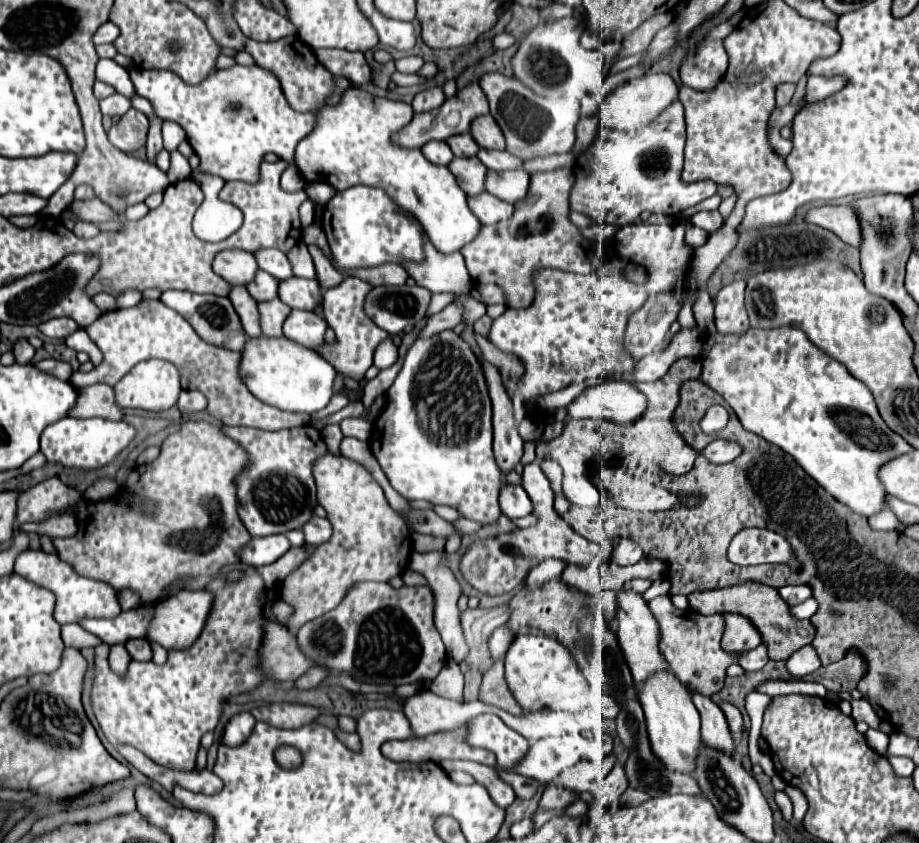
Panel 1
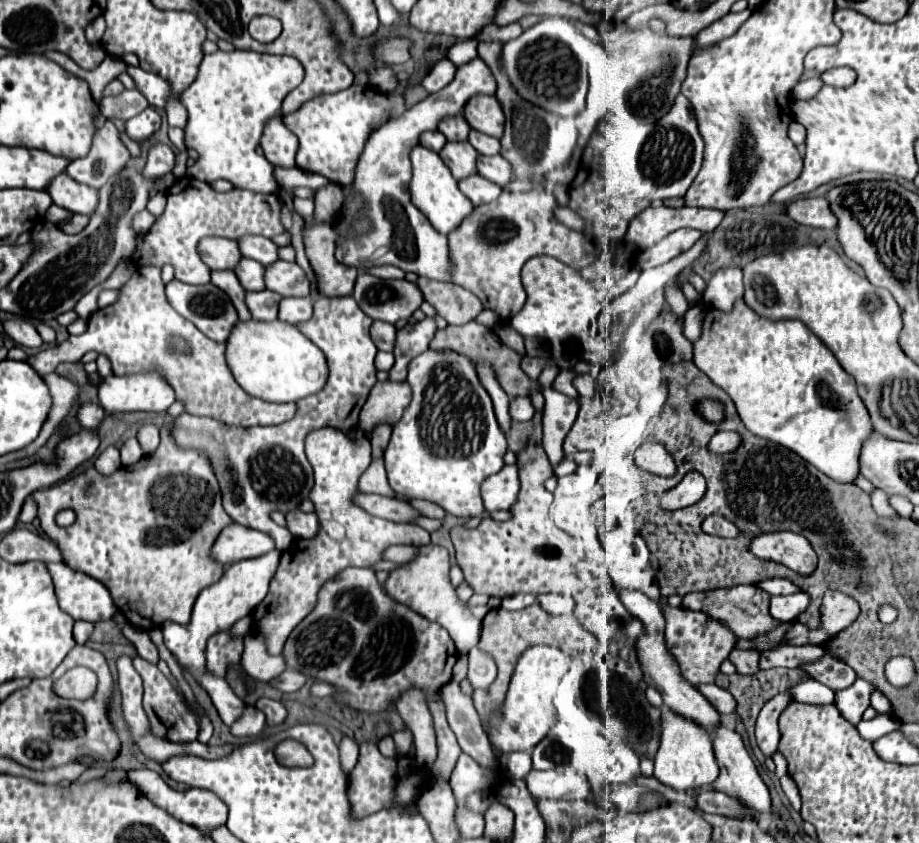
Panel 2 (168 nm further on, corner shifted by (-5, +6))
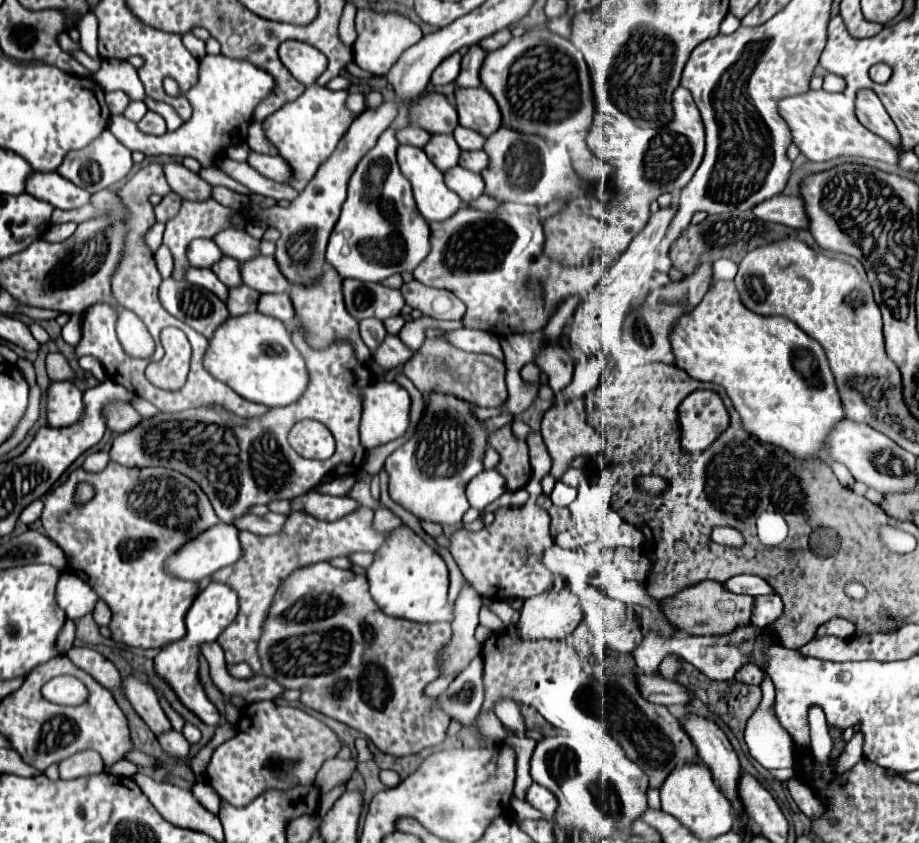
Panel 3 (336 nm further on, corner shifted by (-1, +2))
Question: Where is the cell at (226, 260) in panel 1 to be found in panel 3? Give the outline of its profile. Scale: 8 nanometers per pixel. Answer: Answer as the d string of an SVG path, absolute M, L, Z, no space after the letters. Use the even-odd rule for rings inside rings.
M192 240L186 250L188 262L198 268L210 268L212 264L216 264L220 260L220 256L222 256L222 252L220 252L220 248L214 246L212 240Z

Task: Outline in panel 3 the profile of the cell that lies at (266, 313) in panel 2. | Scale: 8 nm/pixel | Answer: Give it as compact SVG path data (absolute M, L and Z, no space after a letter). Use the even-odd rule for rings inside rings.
M236 286L236 290L228 288L228 312L230 316L240 316L240 314L248 314L248 312L256 312L256 304L258 304L258 296L260 292L248 288L248 286Z

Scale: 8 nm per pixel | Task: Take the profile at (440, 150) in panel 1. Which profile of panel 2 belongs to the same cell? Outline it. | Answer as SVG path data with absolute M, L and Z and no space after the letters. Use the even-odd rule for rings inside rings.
M438 130L436 132L424 132L422 136L420 136L420 144L424 146L424 148L428 148L428 150L434 150L434 152L440 152L444 146L446 146L446 138L444 138L444 134L440 134Z

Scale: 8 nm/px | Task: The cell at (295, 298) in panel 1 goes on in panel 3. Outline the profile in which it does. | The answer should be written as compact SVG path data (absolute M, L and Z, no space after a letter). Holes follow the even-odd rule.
M262 256L252 258L252 262L246 262L240 266L240 276L244 278L244 284L258 290L260 294L264 292L286 292L290 288L288 280L282 276L278 270L278 264L272 256Z

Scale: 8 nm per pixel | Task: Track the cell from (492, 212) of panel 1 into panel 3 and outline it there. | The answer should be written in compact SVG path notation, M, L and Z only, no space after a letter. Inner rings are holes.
M454 166L452 170L444 172L444 182L448 184L450 190L454 190L462 202L476 200L484 192L484 180L480 174L464 170L462 166Z

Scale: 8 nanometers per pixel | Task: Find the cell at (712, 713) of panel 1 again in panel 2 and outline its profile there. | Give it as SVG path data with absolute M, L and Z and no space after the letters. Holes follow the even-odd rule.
M718 722L716 728L714 728L714 740L712 742L714 742L714 756L716 756L716 762L720 766L720 776L716 778L716 782L712 784L712 788L720 790L724 794L742 798L756 812L770 812L770 794L768 794L768 788L762 782L762 778L760 778L760 774L758 774L752 758L748 756L748 750L744 748L744 742L742 742L742 736L736 730L730 730L722 722Z

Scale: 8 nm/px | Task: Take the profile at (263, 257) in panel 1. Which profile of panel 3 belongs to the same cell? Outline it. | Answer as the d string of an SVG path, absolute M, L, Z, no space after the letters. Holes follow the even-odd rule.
M222 230L220 234L216 234L216 238L212 238L216 242L216 246L222 250L224 256L236 258L238 262L246 262L250 258L256 258L260 254L260 240L252 238L248 232L244 230Z

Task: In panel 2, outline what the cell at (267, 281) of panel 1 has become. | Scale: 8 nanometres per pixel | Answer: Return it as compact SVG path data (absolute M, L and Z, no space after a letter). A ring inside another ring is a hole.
M242 258L234 272L246 290L264 290L266 288L264 286L264 270L266 268L260 262Z

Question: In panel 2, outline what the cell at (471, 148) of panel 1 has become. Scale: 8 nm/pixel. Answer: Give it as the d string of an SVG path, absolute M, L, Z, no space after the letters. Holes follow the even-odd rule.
M454 116L454 118L446 118L440 122L438 130L450 140L450 142L464 142L468 140L470 134L470 126L466 122L464 116Z

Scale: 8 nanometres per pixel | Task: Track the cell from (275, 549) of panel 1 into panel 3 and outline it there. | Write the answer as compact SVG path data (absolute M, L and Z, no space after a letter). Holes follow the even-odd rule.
M220 522L220 524L204 530L204 534L200 534L200 538L192 538L192 542L186 542L180 550L176 550L176 554L172 558L168 558L164 570L168 570L168 574L172 574L176 578L186 578L186 580L198 582L202 578L208 578L216 570L234 564L236 558L240 558L240 556L242 556L242 550L238 544L238 530L230 524Z

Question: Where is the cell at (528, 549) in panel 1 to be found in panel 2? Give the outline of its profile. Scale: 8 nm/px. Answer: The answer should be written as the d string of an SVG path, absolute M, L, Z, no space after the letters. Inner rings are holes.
M527 444L517 455L516 464L520 468L522 488L518 504L510 510L512 518L496 522L486 516L474 530L464 526L452 528L456 562L462 568L466 582L474 592L498 598L514 596L518 592L570 594L576 600L580 622L584 622L584 610L594 610L598 618L604 620L622 620L630 616L606 574L606 566L602 564L604 550L592 548L554 524L550 512L554 496L544 488L544 482L552 476L552 466L543 447Z

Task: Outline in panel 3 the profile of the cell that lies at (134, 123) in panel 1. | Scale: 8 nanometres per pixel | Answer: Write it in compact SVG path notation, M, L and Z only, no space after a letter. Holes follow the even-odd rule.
M148 112L140 122L138 122L138 128L144 130L146 134L154 134L154 136L160 136L160 134L166 134L166 122L160 114L156 112Z

